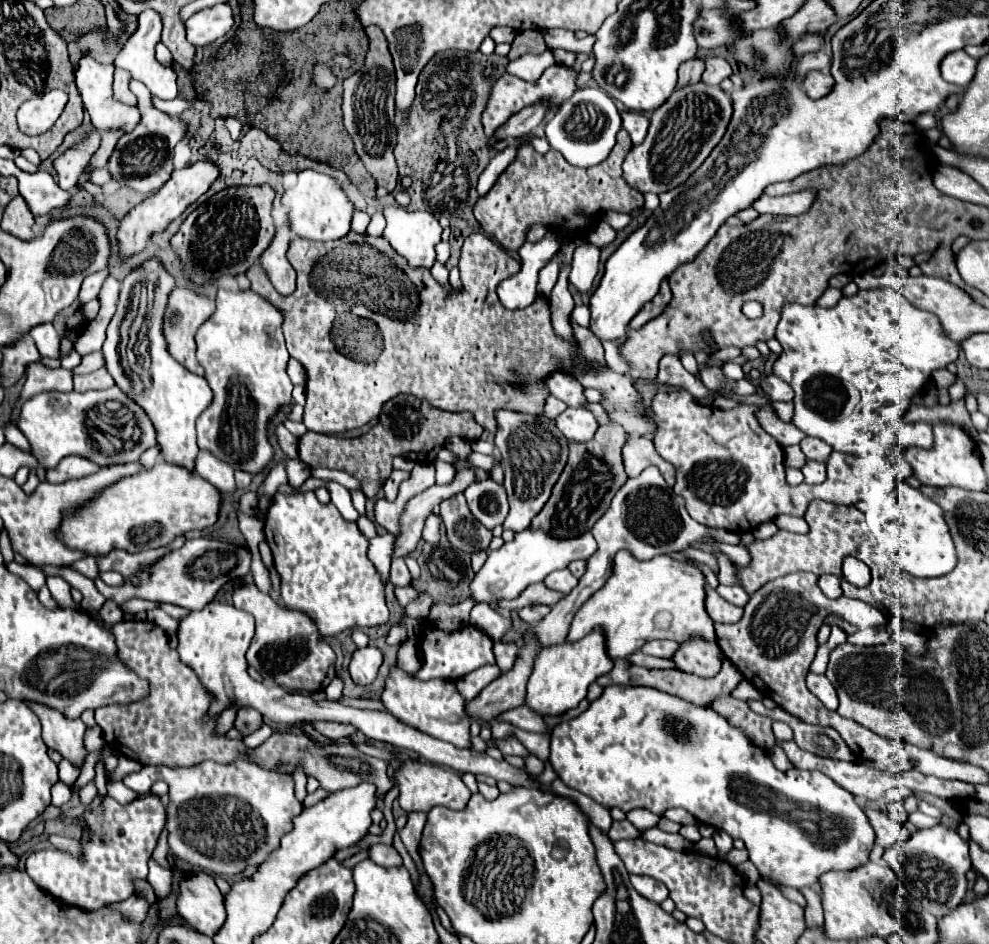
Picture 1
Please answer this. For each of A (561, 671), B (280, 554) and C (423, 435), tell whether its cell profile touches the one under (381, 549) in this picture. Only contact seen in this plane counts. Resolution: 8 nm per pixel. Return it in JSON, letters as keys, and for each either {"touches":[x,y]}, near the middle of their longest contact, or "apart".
{"A":"apart","B":{"touches":[373,564]},"C":"apart"}

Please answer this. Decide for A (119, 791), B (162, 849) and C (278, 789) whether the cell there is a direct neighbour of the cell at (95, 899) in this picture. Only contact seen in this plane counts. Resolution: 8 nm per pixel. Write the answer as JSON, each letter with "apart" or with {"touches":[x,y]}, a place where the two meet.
{"A":{"touches":[120,802]},"B":{"touches":[157,841]},"C":{"touches":[166,818]}}

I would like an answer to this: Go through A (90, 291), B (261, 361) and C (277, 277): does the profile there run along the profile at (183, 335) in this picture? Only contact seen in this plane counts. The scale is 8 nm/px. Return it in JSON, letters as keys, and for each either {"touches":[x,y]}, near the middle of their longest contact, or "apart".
{"A":"apart","B":{"touches":[195,341]},"C":"apart"}

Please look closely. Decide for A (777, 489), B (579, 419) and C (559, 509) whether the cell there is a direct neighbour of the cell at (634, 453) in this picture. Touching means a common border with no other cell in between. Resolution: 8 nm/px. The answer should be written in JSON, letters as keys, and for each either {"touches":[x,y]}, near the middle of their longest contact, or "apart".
{"A":{"touches":[665,460]},"B":"apart","C":{"touches":[622,459]}}

